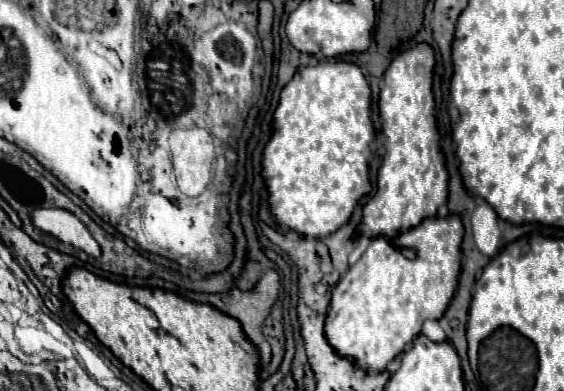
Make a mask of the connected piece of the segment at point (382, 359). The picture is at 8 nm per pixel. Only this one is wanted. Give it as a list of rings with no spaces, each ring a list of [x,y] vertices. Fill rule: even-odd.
[[[433,216],[425,218],[419,226],[395,236],[385,238],[377,236],[363,252],[363,256],[345,272],[345,276],[337,282],[331,298],[329,316],[325,322],[325,332],[329,344],[341,354],[353,358],[361,368],[385,370],[387,364],[405,352],[417,334],[421,334],[421,326],[427,318],[439,320],[447,310],[449,300],[455,294],[459,272],[461,272],[461,240],[463,240],[463,224],[461,216]],[[403,248],[415,248],[417,258],[409,260],[403,256]]]

